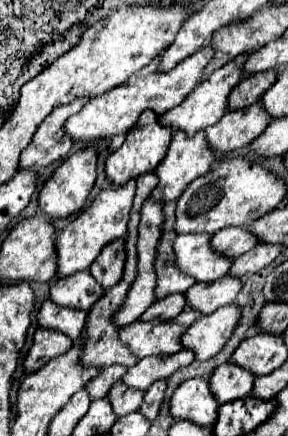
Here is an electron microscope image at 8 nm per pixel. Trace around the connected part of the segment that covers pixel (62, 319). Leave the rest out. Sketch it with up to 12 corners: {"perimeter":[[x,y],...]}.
{"perimeter":[[45,300],[41,328],[61,330],[73,340],[83,332],[85,310],[57,308]]}

